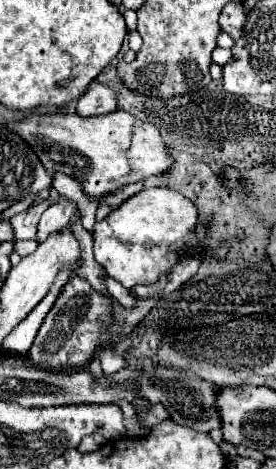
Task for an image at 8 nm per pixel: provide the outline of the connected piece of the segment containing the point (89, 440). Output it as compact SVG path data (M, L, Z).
M89 435L89 437L83 437L81 439L81 443L79 443L77 449L83 451L83 453L89 453L89 451L99 449L99 443L105 443L105 439L101 435Z

